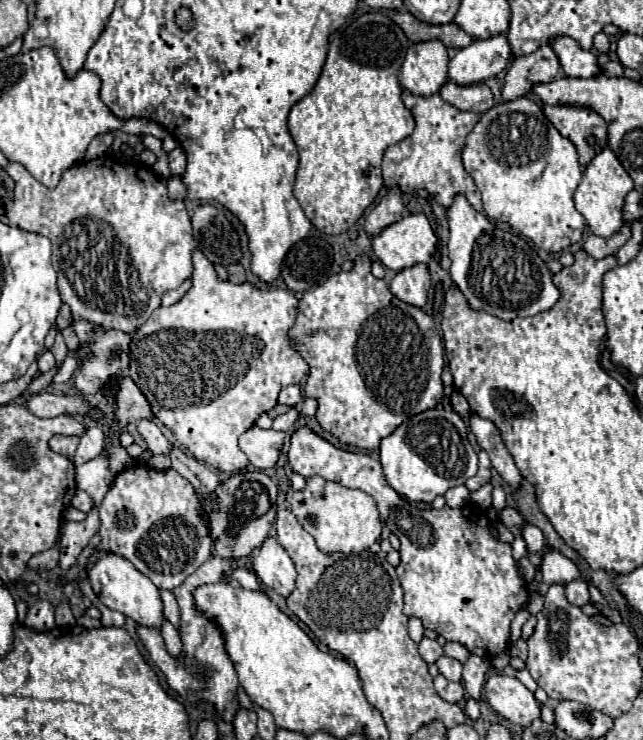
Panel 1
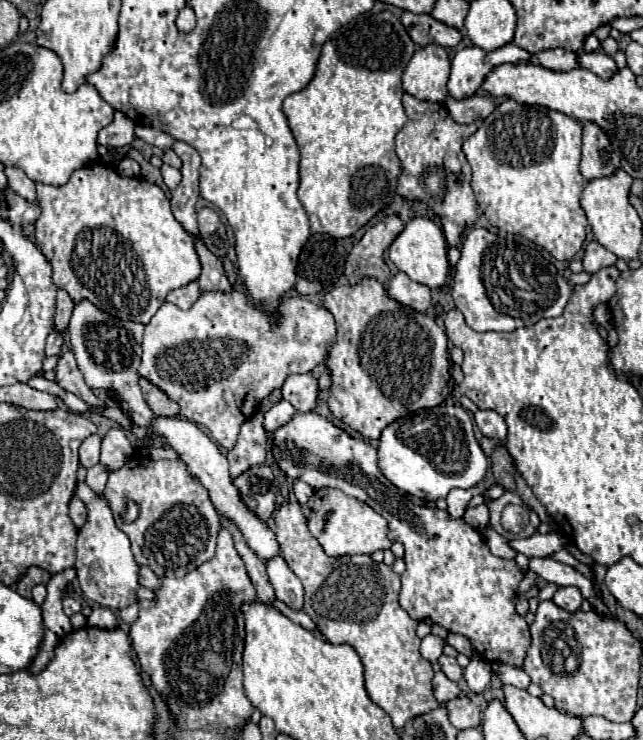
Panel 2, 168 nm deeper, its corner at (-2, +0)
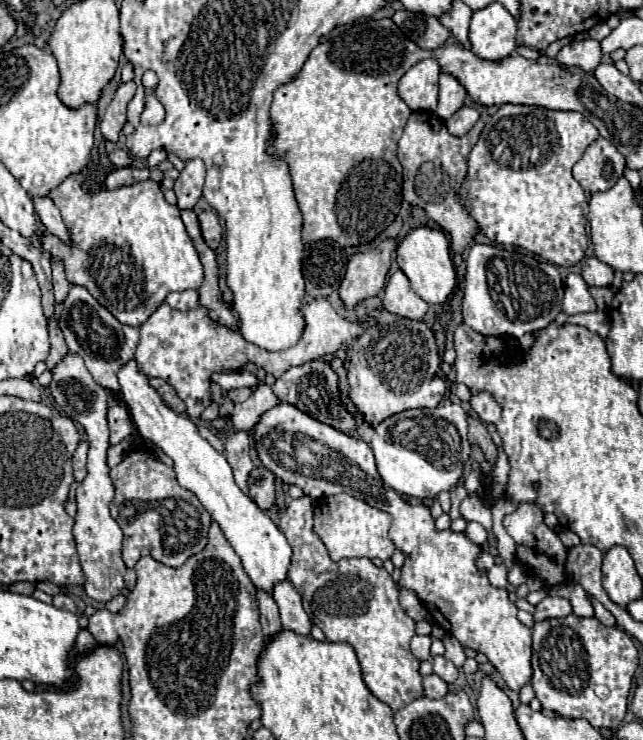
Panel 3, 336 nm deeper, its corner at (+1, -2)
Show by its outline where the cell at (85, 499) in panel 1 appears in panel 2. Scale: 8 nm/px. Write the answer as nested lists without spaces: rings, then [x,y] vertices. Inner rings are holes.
[[[97,463],[95,467],[91,467],[91,469],[87,471],[87,485],[89,485],[93,491],[101,493],[101,491],[105,489],[107,477],[109,477],[109,469],[107,469],[103,463]]]

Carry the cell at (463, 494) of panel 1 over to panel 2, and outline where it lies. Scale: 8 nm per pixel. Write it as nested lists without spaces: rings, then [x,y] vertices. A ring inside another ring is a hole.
[[[477,486],[475,489],[469,489],[469,491],[449,491],[447,495],[447,513],[451,519],[461,519],[465,509],[467,509],[467,503],[469,499],[475,495],[482,495],[485,489]]]

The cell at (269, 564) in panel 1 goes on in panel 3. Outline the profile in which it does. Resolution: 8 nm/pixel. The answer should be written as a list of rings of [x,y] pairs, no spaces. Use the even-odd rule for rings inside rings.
[[[288,579],[274,585],[272,597],[276,599],[276,603],[280,607],[282,627],[290,629],[290,631],[294,631],[298,635],[310,635],[312,621],[310,621],[310,617],[306,615],[306,611],[302,607],[298,591],[294,589],[294,585]]]

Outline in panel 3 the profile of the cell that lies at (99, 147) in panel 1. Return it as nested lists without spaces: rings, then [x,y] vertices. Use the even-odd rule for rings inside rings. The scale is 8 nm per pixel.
[[[132,81],[124,83],[116,89],[116,95],[110,101],[110,105],[106,109],[106,115],[100,123],[100,131],[102,131],[104,141],[110,141],[110,143],[118,141],[118,135],[120,135],[124,123],[126,123],[126,103],[134,95],[134,91],[136,91],[136,85]]]

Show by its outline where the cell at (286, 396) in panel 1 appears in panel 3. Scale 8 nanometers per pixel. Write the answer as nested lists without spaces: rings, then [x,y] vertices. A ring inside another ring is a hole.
[[[322,359],[288,369],[280,379],[276,379],[272,391],[274,391],[274,395],[282,403],[290,403],[290,405],[298,407],[300,411],[308,413],[310,417],[314,417],[314,419],[318,419],[318,421],[338,429],[338,431],[354,433],[354,429],[356,429],[354,419],[350,417],[350,413],[340,403],[340,397],[338,397],[338,377],[330,369],[330,365],[326,361],[322,361]]]

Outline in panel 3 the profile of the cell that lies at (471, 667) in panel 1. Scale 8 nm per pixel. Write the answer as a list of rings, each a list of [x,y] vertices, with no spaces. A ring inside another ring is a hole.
[[[446,635],[446,637],[444,637],[444,645],[446,645],[444,657],[446,657],[448,661],[452,661],[456,667],[462,667],[464,661],[466,661],[466,655],[464,655],[462,645],[460,645],[452,635]]]

